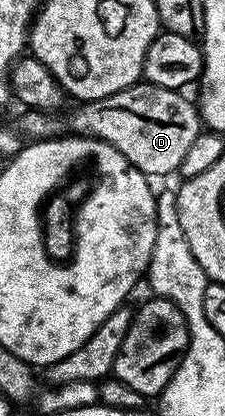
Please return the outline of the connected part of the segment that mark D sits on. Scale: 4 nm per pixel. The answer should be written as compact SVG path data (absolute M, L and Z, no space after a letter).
M144 81L114 95L82 102L78 107L81 107L78 111L70 113L69 123L64 114L56 111L26 110L19 122L20 130L29 141L65 137L70 132L77 137L101 139L119 149L146 177L169 175L172 171L174 174L187 157L187 149L191 149L195 137L203 131L199 107L194 100L192 103L181 91Z

